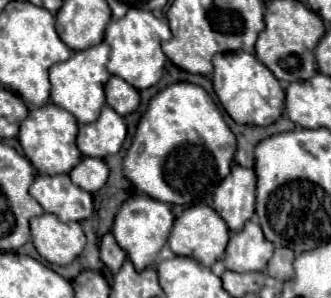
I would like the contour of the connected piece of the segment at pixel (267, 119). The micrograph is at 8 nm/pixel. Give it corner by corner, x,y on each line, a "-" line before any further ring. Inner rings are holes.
224,52
212,58
214,72
212,84
214,92
228,112
228,116
238,124
254,124
254,126
270,126
274,124
284,110
284,90
276,76
254,54
248,52

